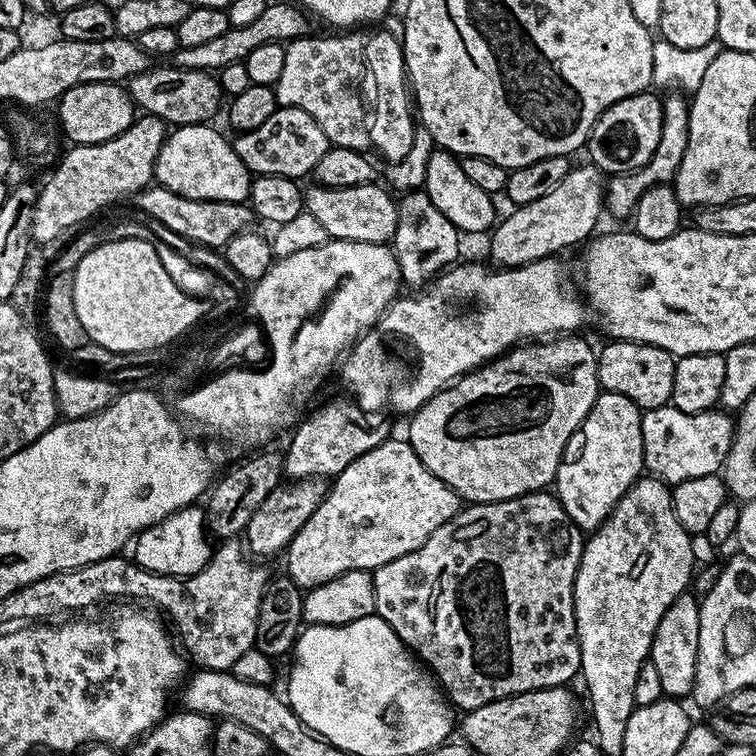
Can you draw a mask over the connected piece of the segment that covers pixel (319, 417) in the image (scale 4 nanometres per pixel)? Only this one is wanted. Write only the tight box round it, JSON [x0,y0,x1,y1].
[282,400,390,481]

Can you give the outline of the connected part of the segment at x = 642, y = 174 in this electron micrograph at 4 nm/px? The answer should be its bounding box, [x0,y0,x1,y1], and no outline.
[604,94,690,217]

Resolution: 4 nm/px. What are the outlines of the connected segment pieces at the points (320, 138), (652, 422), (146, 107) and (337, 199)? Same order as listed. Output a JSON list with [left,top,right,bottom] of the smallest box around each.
[[234,107,330,181],[640,403,734,486],[126,66,222,126],[304,183,398,244]]

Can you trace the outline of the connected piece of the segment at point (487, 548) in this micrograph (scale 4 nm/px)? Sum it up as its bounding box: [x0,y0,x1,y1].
[372,490,585,710]

